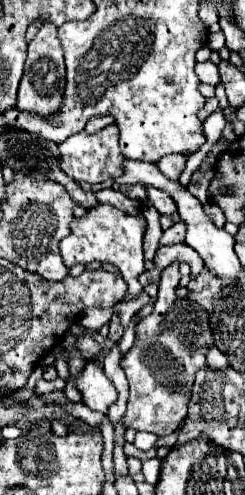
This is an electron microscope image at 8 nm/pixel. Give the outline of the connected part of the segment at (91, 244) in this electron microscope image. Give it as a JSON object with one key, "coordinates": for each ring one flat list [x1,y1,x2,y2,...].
{"coordinates":[[98,204,90,208,82,218,74,218,74,224,70,224,70,236,60,242,60,254,68,268,74,264,88,264,92,261,114,264,128,284,128,298,134,298,142,292,138,276,144,272,144,232,146,220,142,214,130,216,110,204]]}

